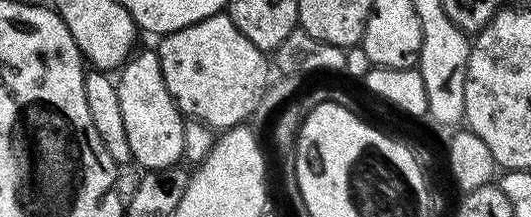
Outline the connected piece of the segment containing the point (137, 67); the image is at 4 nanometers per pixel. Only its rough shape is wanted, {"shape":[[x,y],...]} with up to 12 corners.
{"shape":[[157,50],[140,51],[116,86],[133,162],[183,158],[184,116]]}

